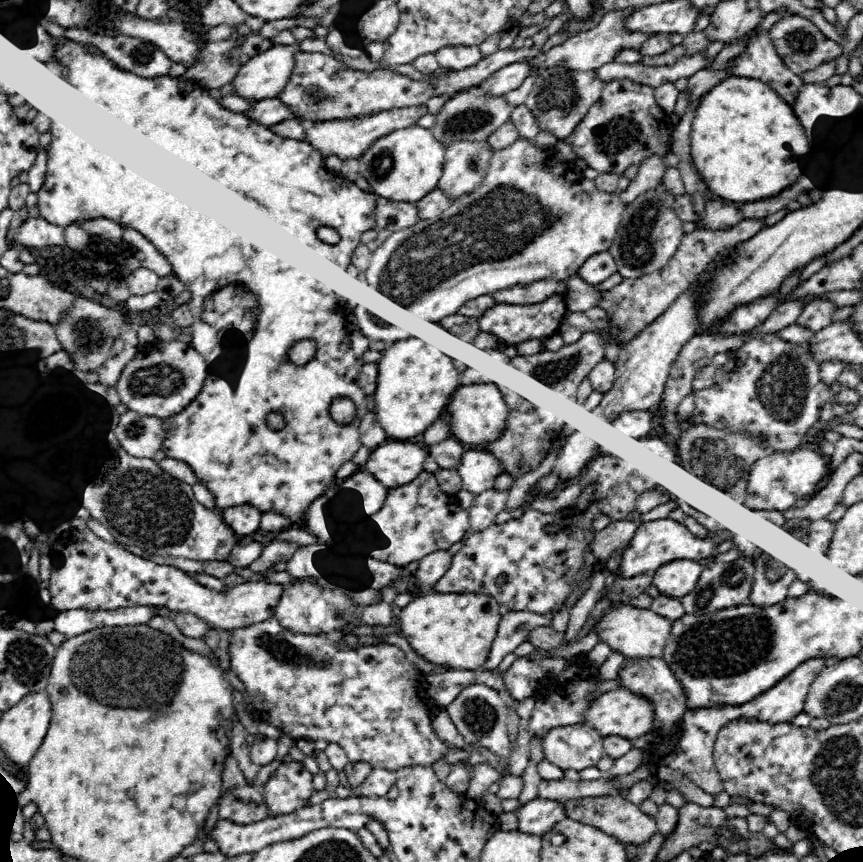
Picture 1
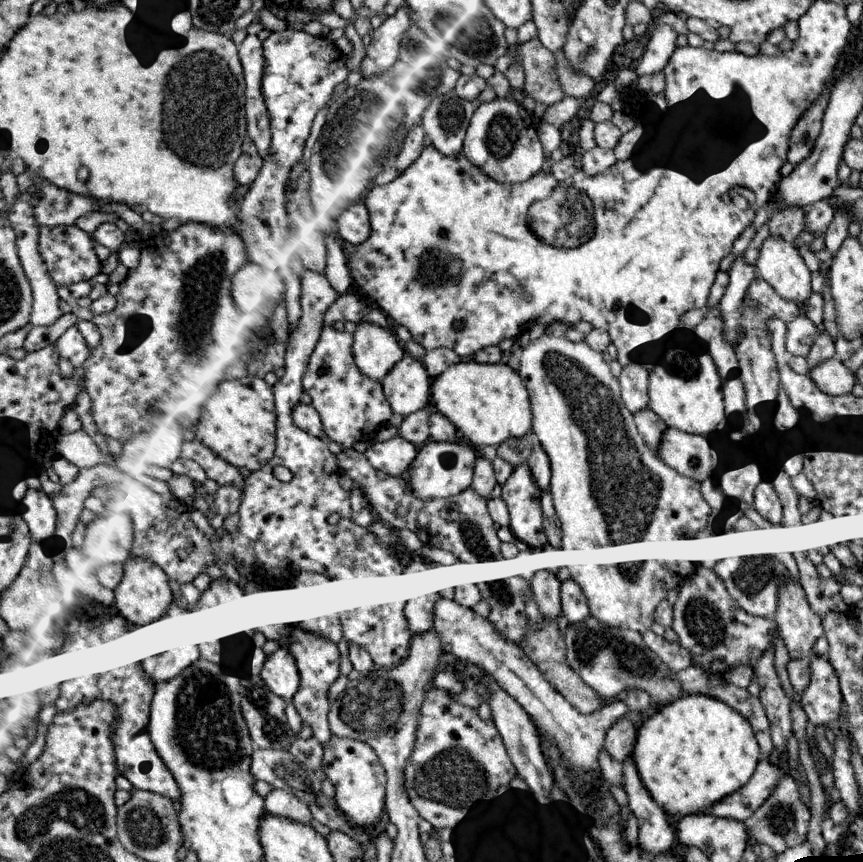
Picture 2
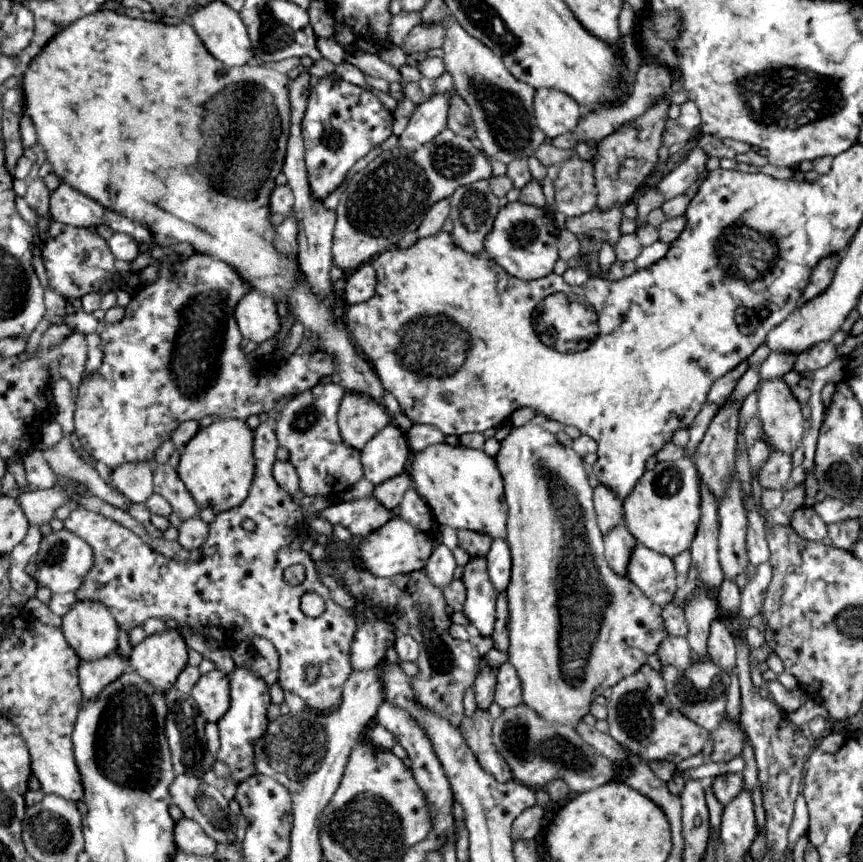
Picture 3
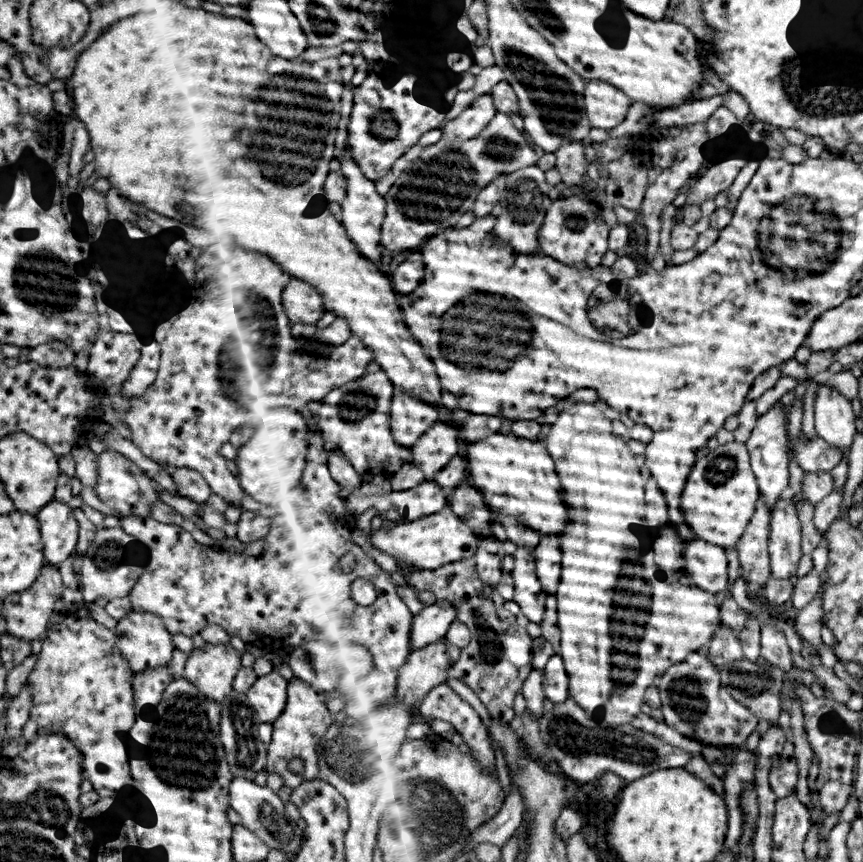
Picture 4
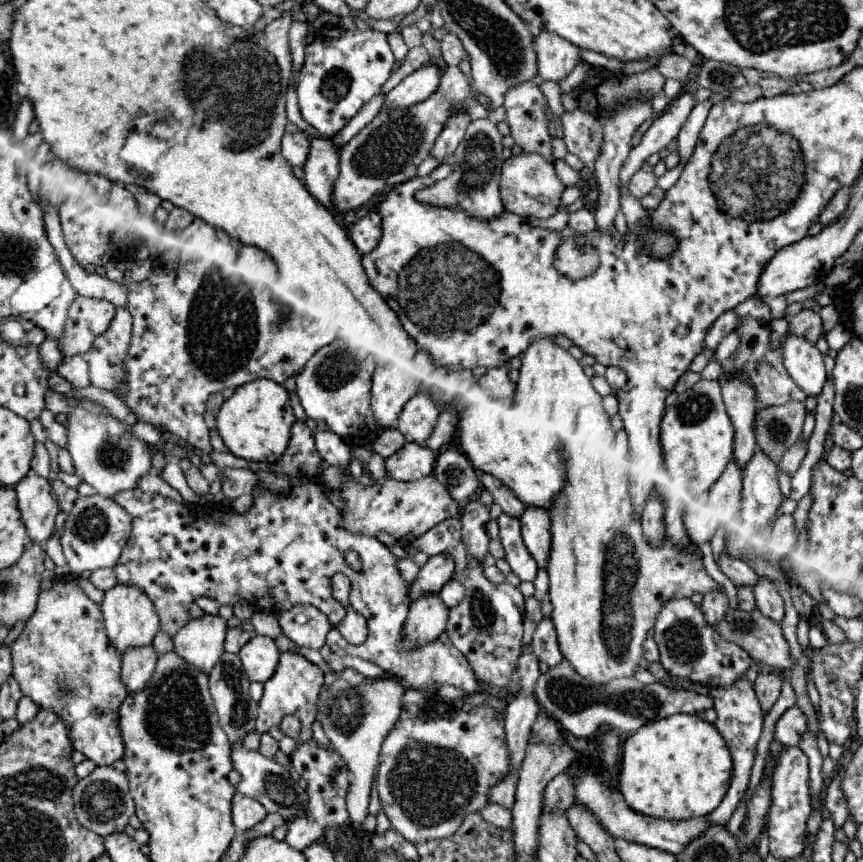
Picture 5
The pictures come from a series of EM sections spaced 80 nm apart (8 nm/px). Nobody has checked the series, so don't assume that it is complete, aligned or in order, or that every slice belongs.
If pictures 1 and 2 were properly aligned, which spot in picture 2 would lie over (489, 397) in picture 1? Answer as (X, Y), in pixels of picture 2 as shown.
(463, 475)

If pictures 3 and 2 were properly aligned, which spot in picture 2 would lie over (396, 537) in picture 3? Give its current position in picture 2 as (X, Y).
(432, 465)

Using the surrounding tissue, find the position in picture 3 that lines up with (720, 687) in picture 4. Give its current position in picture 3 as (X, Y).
(669, 699)

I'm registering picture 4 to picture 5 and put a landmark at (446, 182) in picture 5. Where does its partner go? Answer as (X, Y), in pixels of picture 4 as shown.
(489, 227)

